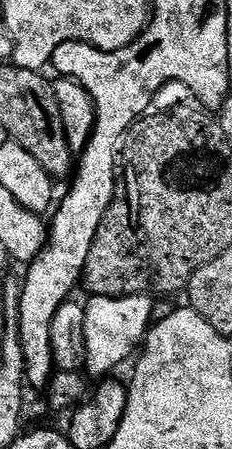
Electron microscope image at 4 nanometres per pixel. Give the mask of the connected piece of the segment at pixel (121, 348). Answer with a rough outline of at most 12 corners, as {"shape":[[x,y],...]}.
{"shape":[[90,296],[84,372],[105,379],[132,358],[154,298]]}

